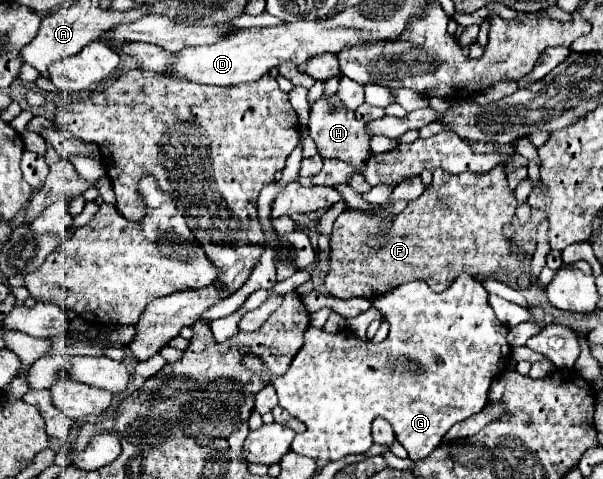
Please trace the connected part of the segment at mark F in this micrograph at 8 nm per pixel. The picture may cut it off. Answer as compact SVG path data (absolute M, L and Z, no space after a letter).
M497 165L487 173L459 173L453 175L449 171L437 169L433 173L433 181L425 187L423 195L415 201L409 201L405 211L393 217L389 229L383 229L381 221L371 213L359 209L347 209L341 217L345 217L345 267L341 267L341 281L347 279L347 297L369 297L375 299L393 287L423 279L431 285L433 291L445 291L449 283L453 283L461 273L467 275L497 275L501 271L511 273L521 267L525 255L519 245L503 235L503 227L513 221L515 215L515 193L507 185L507 167Z

